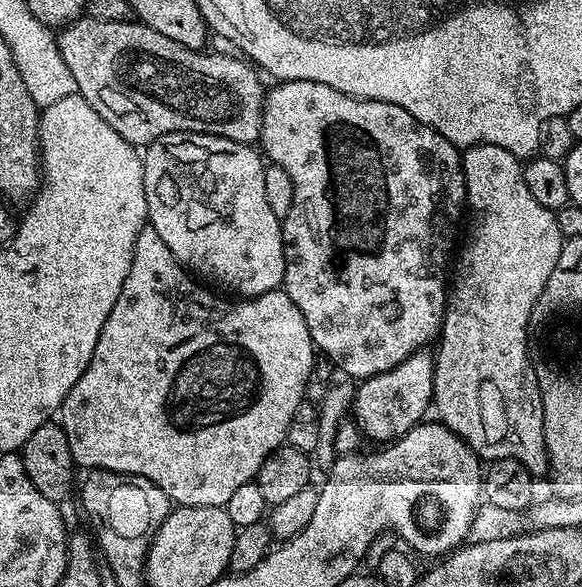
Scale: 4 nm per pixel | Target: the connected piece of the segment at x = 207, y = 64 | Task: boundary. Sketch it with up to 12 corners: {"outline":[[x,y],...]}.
{"outline":[[137,21],[57,32],[82,95],[124,141],[251,145],[263,76]]}

